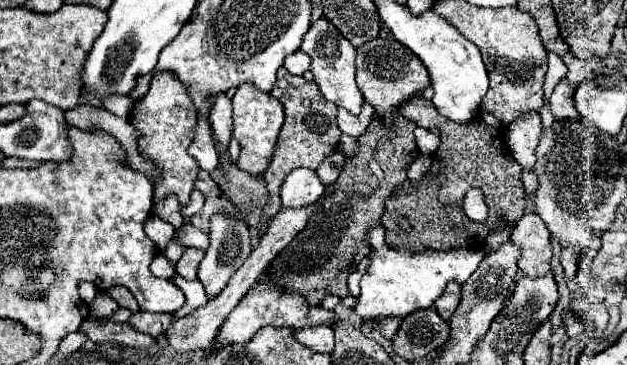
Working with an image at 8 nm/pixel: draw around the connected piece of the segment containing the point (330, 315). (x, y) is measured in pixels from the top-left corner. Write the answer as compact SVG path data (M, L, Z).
M256 283L246 295L244 299L236 305L236 309L228 315L228 319L224 321L224 325L220 327L212 347L220 349L224 345L234 345L234 343L248 343L248 339L262 327L272 325L272 327L294 327L294 329L302 329L302 327L316 327L316 325L332 325L336 323L336 313L334 311L326 311L322 307L310 307L306 305L304 297L300 297L298 293L282 293L276 287L268 285L268 283Z

